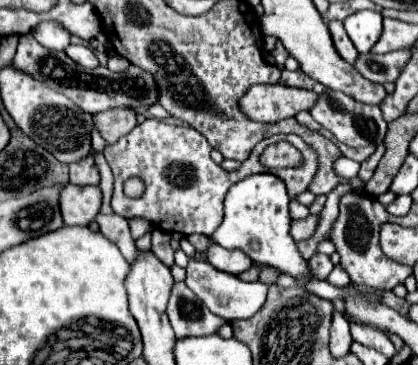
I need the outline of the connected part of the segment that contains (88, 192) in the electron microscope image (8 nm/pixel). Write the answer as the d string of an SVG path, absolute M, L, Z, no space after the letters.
M68 184L60 194L60 214L66 226L88 226L96 218L100 204L100 188L76 188Z

